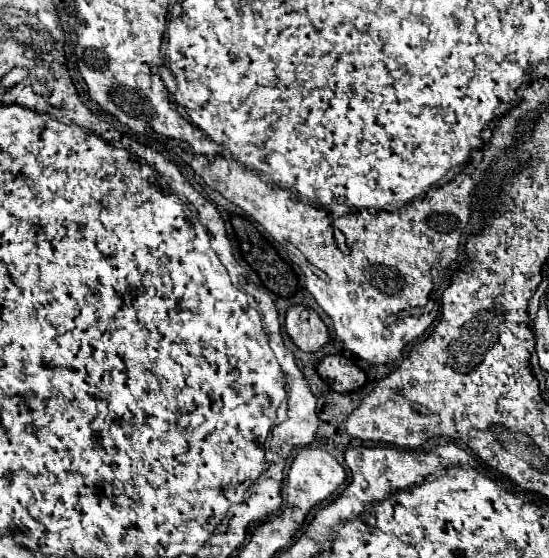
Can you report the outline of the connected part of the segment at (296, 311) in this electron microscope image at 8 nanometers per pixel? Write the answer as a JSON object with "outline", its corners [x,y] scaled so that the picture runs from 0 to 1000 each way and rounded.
{"outline":[[[559,548],[526,552],[519,570],[519,588],[534,616],[552,631],[577,631],[599,609],[596,584],[585,577],[577,559]]]}

